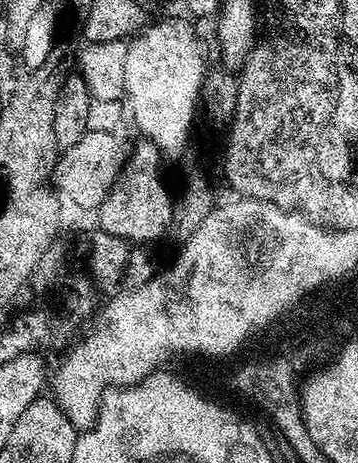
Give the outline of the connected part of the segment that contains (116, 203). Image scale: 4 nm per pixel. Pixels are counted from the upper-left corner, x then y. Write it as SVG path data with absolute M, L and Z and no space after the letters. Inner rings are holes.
M140 141L137 147L135 145L131 148L122 178L112 187L98 210L98 216L100 216L99 230L110 233L114 238L122 239L129 245L148 245L144 243L152 243L155 239L162 238L167 233L168 227L170 231L173 226L174 195L173 192L168 192L168 187L164 184L164 175L160 172L160 161L162 162L162 154L151 142Z

